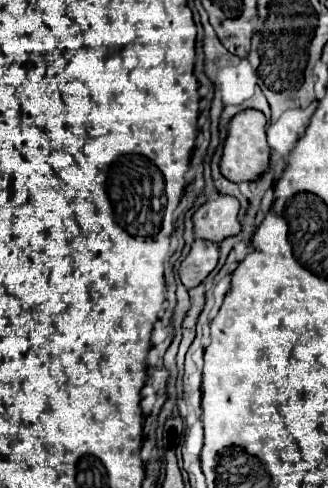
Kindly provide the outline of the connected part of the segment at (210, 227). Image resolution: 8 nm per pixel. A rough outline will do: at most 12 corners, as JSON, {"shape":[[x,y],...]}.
{"shape":[[214,194],[194,214],[196,238],[238,236],[240,204]]}

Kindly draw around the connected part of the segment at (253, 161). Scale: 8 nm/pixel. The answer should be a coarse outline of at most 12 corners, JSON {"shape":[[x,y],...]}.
{"shape":[[244,110],[230,120],[220,172],[254,182],[270,164],[266,118]]}

